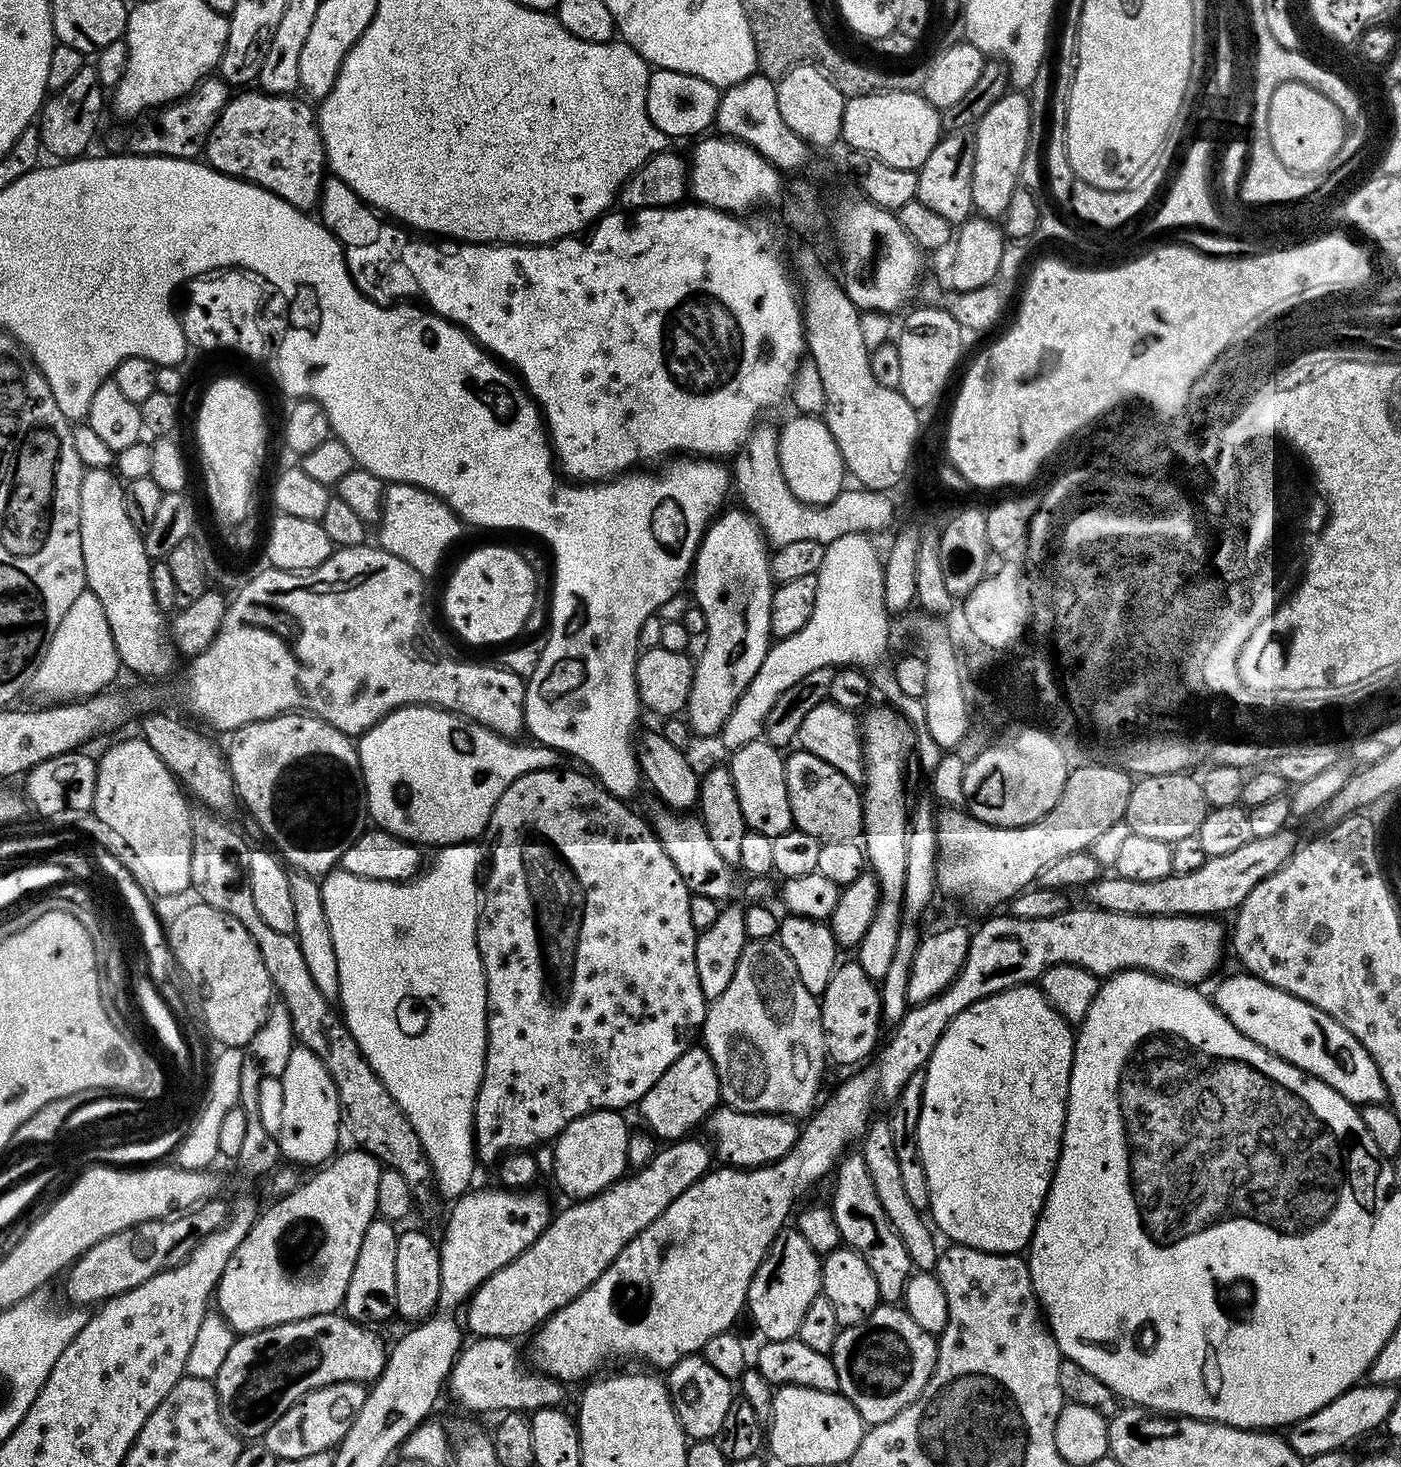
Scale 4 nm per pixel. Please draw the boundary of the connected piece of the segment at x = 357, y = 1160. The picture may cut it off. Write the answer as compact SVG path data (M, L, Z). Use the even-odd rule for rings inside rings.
M364 1149L335 1155L310 1180L283 1193L259 1218L231 1255L214 1293L217 1309L237 1333L282 1325L290 1321L337 1311L342 1305L358 1249L370 1222L377 1215L378 1174L381 1164Z

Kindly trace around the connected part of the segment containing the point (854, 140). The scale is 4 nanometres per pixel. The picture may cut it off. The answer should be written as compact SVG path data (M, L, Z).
M919 91L875 92L869 96L854 96L844 105L840 134L843 143L849 144L849 149L870 154L886 162L886 166L894 166L898 172L911 172L920 169L922 162L930 158L930 150L934 150L934 146L940 141L942 112Z

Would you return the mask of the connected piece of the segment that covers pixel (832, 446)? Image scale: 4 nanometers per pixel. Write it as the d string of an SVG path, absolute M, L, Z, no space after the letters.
M793 415L788 425L780 431L780 458L782 472L790 490L797 499L811 505L829 504L845 487L844 459L827 423L820 416Z

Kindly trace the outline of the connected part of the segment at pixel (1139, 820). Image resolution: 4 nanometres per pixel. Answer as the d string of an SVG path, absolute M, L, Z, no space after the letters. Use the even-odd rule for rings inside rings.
M1175 772L1174 774L1158 774L1157 776L1141 776L1130 790L1130 802L1126 802L1124 821L1130 826L1132 834L1142 834L1142 838L1158 838L1158 842L1174 843L1178 838L1190 838L1199 833L1206 814L1210 811L1206 798L1202 794L1199 779L1192 774Z

